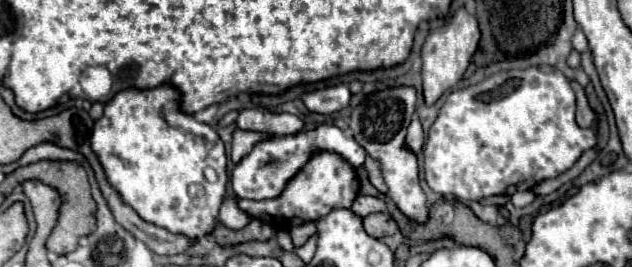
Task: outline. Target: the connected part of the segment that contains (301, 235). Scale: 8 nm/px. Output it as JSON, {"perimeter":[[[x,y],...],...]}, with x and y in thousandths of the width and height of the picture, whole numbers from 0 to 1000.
{"perimeter":[[[479,835],[479,843],[470,843],[460,858],[460,895],[467,910],[467,925],[476,925],[495,873],[502,865],[498,835]]]}

